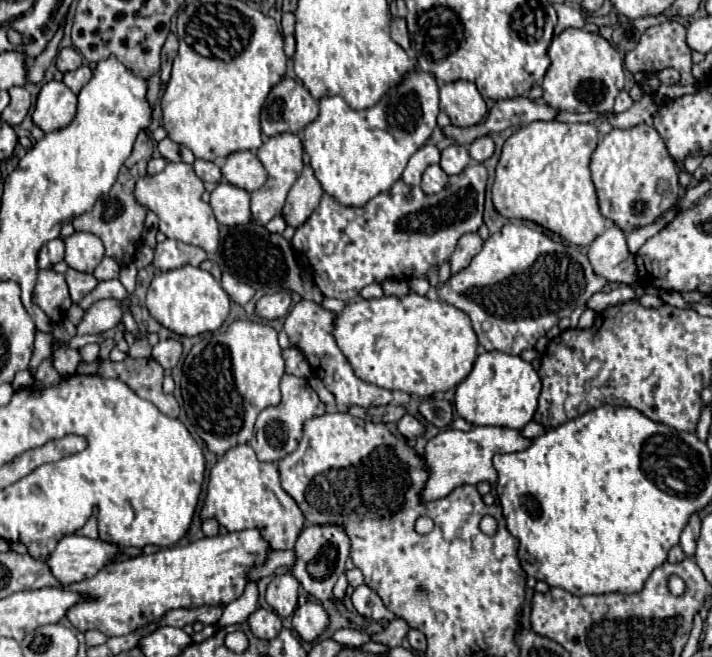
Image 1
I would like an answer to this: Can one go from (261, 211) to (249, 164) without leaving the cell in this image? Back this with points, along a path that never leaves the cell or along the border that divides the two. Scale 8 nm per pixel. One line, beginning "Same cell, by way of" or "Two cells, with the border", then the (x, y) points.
Two cells, with the border (251, 193), (261, 188), (268, 179), (268, 173), (262, 162), (260, 162), (257, 151)

